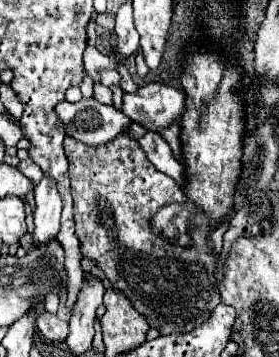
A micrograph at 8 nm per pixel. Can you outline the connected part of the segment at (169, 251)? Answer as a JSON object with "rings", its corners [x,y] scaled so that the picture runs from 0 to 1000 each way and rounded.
{"rings":[[[462,356],[391,401],[355,412],[319,412],[254,384],[233,389],[226,406],[233,406],[226,412],[233,434],[247,445],[254,546],[262,546],[262,585],[269,585],[269,658],[290,681],[290,714],[305,725],[341,731],[341,742],[391,782],[391,798],[448,821],[455,838],[477,849],[477,860],[577,938],[670,933],[699,922],[713,905],[742,899],[756,871],[785,854],[785,804],[778,804],[785,782],[771,770],[778,720],[756,714],[756,681],[749,681],[756,636],[735,630],[742,602],[713,597],[699,608],[699,625],[713,625],[713,636],[685,647],[685,664],[699,664],[692,692],[627,686],[541,647],[534,636],[541,602],[556,602],[556,591],[584,574],[656,569],[663,552],[649,524],[627,513],[627,501],[541,468],[541,451],[527,445],[527,434],[513,434],[498,401],[462,378]]]}

